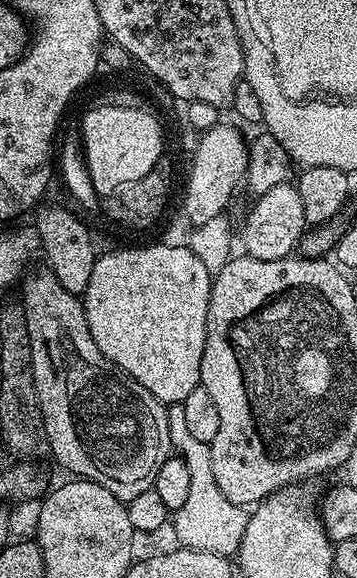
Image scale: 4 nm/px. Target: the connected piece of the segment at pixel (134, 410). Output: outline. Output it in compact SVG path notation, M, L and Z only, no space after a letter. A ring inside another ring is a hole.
M41 266L35 271L25 272L20 283L20 300L27 318L32 377L35 378L36 397L42 410L48 451L54 454L55 461L64 470L71 471L71 476L90 479L108 489L108 493L116 498L129 501L153 488L156 473L160 473L160 465L171 458L167 404L152 397L152 393L140 385L140 381L121 371L115 363L108 361L108 357L104 357L104 353L100 353L96 341L92 341L81 298L68 293L68 289L56 281L49 266Z

